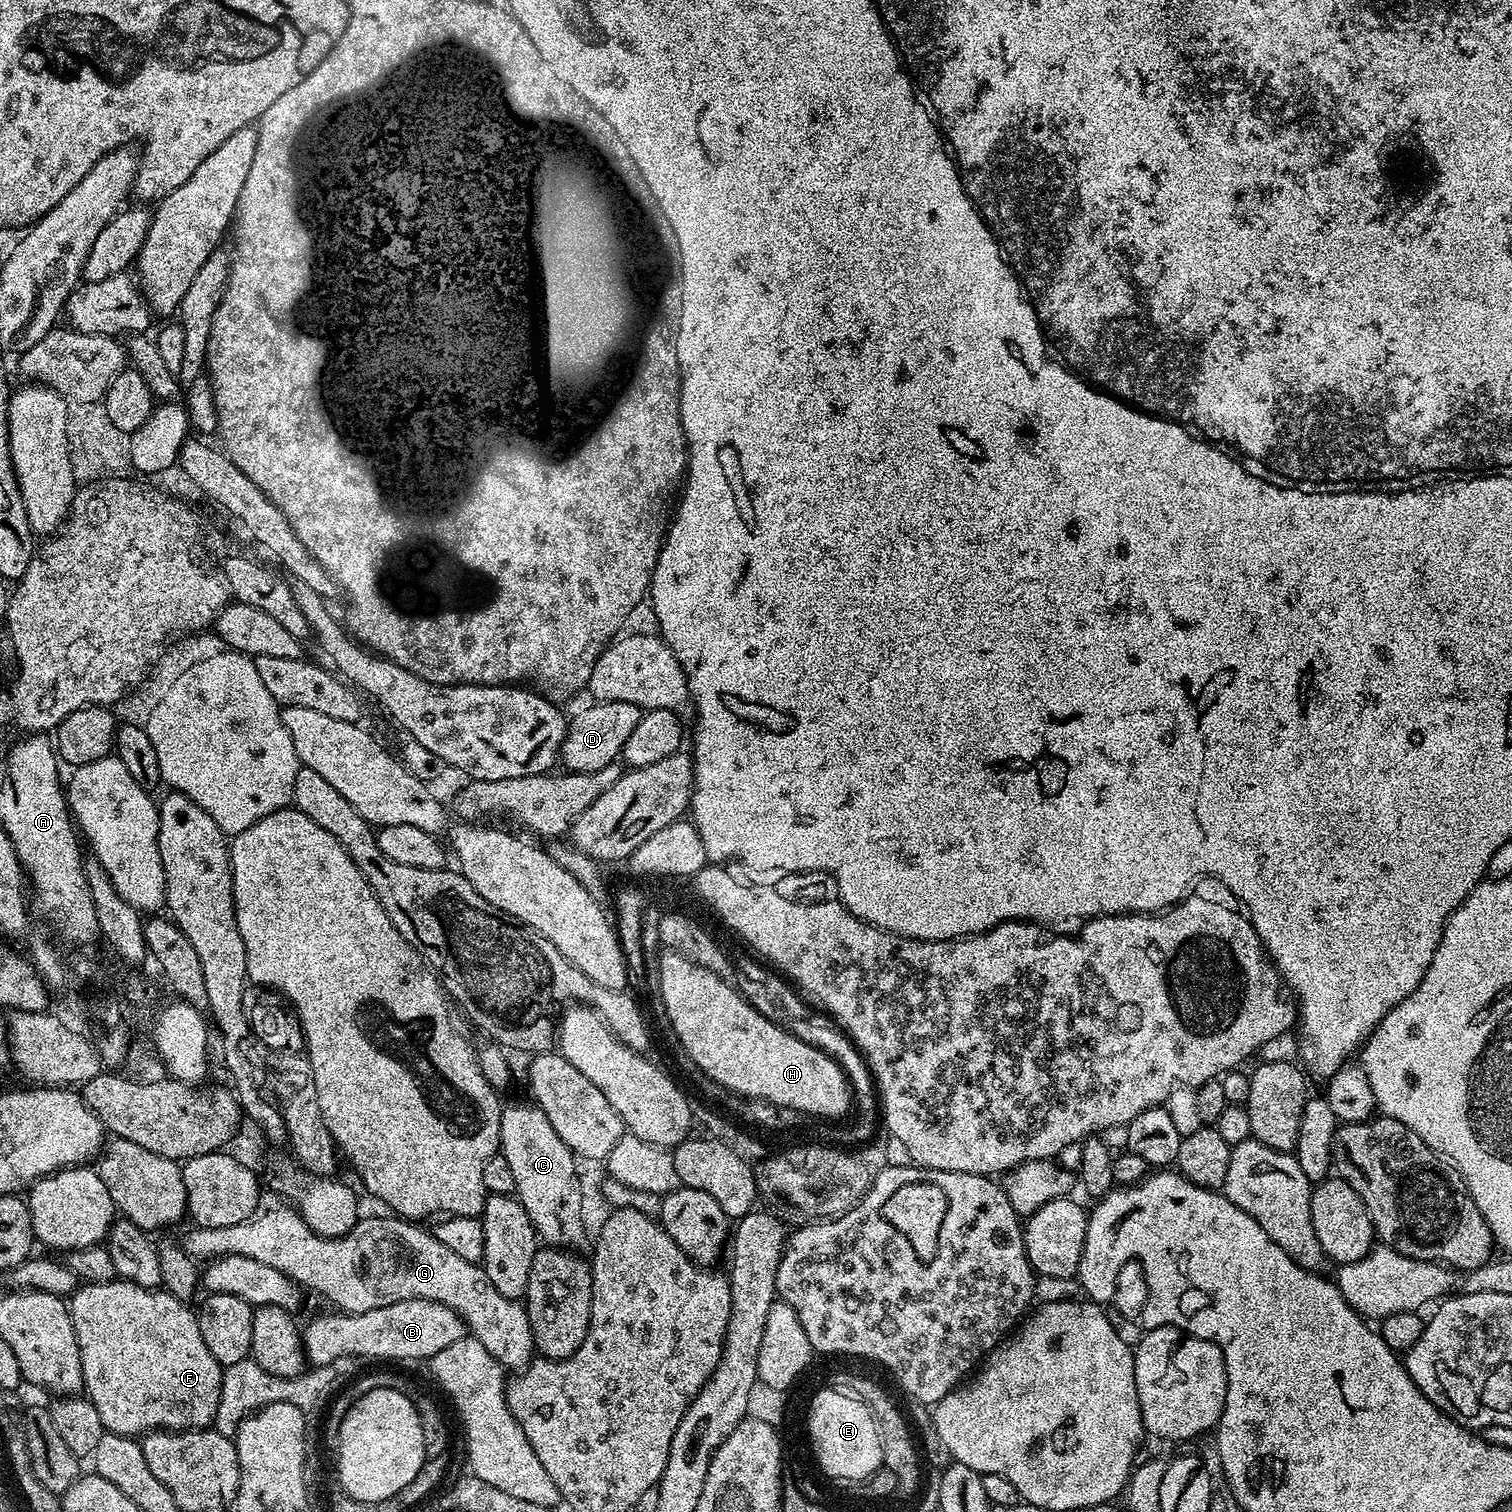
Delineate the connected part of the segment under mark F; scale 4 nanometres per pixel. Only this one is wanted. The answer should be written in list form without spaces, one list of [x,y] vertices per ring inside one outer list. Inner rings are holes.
[[[117,1278],[101,1284],[81,1283],[67,1301],[67,1306],[68,1313],[71,1314],[74,1322],[74,1334],[78,1338],[78,1350],[82,1358],[83,1391],[86,1393],[87,1399],[91,1400],[94,1410],[98,1410],[98,1418],[102,1418],[102,1426],[105,1432],[140,1438],[157,1430],[165,1432],[204,1430],[213,1423],[219,1404],[222,1365],[216,1361],[214,1354],[210,1354],[210,1350],[206,1350],[206,1342],[202,1342],[202,1330],[198,1330],[196,1312],[193,1309],[188,1309],[189,1305],[185,1301],[174,1298],[170,1293],[163,1290],[143,1288],[129,1280]]]

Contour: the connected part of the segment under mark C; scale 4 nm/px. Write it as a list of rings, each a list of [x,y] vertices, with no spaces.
[[[535,1103],[505,1107],[500,1117],[500,1148],[512,1175],[514,1195],[530,1214],[539,1239],[548,1246],[576,1250],[584,1240],[584,1192],[576,1177],[577,1157],[562,1142]]]

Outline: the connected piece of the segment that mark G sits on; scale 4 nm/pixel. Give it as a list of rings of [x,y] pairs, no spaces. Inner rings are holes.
[[[287,1206],[288,1208],[272,1208],[269,1212],[261,1211],[259,1214],[252,1217],[251,1220],[242,1222],[238,1226],[222,1226],[221,1228],[198,1228],[193,1227],[192,1233],[189,1234],[185,1240],[182,1240],[182,1246],[189,1254],[197,1261],[207,1262],[216,1259],[218,1256],[245,1256],[246,1258],[255,1258],[257,1262],[263,1262],[266,1266],[274,1266],[274,1270],[282,1270],[282,1274],[286,1274],[291,1278],[293,1285],[304,1288],[309,1288],[312,1292],[317,1292],[320,1296],[325,1296],[330,1303],[333,1304],[333,1309],[339,1310],[344,1314],[355,1314],[358,1312],[369,1312],[375,1308],[382,1306],[390,1306],[394,1302],[402,1302],[403,1300],[413,1300],[414,1298],[422,1298],[423,1300],[437,1300],[446,1306],[450,1306],[463,1318],[467,1331],[478,1342],[482,1342],[482,1346],[499,1362],[505,1369],[516,1368],[512,1370],[523,1370],[532,1363],[534,1359],[534,1345],[532,1343],[532,1323],[528,1317],[527,1307],[520,1300],[511,1300],[503,1296],[494,1288],[490,1281],[486,1278],[483,1267],[480,1264],[471,1264],[466,1262],[466,1258],[458,1258],[458,1254],[454,1254],[454,1250],[446,1250],[446,1246],[442,1246],[442,1242],[438,1242],[438,1238],[431,1231],[423,1232],[421,1225],[416,1222],[409,1222],[403,1218],[393,1218],[388,1216],[368,1216],[357,1219],[357,1222],[345,1236],[320,1236],[314,1230],[310,1230],[310,1226],[300,1213],[296,1211],[295,1207]]]

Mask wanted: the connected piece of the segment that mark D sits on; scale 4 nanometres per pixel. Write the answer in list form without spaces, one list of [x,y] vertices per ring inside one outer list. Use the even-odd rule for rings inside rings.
[[[606,701],[604,703],[589,703],[589,708],[584,708],[576,717],[569,719],[564,733],[564,747],[562,749],[562,764],[564,760],[565,769],[568,772],[597,772],[608,764],[613,763],[623,753],[626,738],[634,732],[634,726],[642,718],[642,710],[636,705],[626,702]]]

